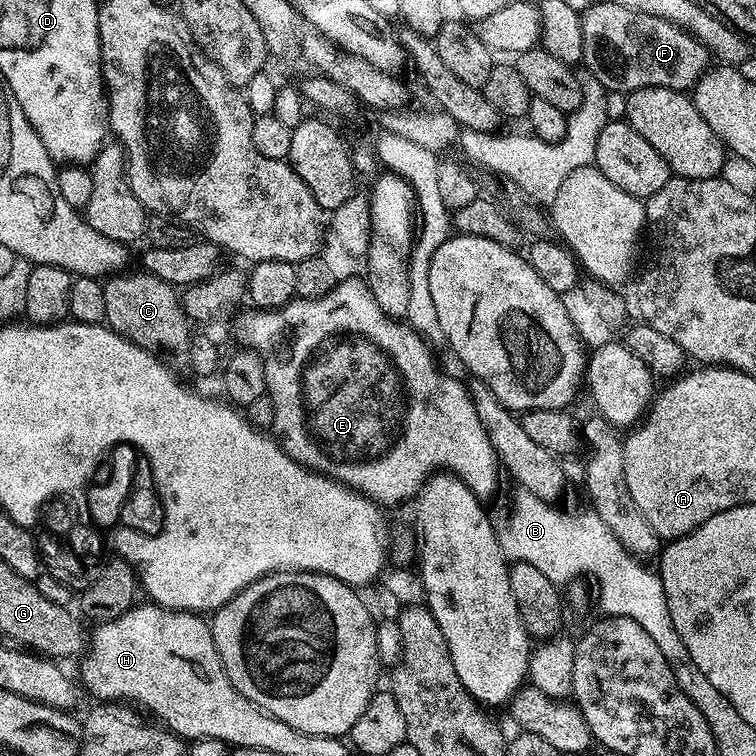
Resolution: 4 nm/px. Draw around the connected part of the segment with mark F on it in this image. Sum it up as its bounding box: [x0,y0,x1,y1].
[580,2,710,94]

